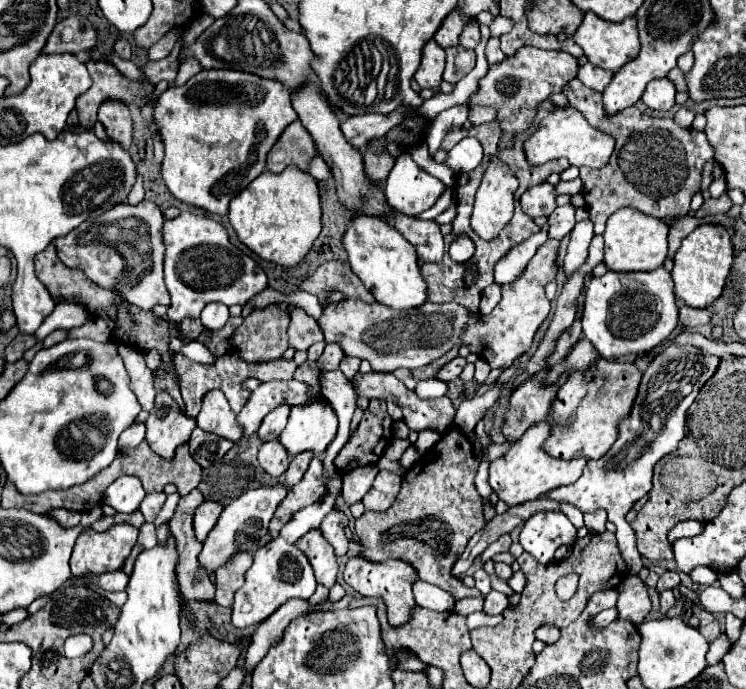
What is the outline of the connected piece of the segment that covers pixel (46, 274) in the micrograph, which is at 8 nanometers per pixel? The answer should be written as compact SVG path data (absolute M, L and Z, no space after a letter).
M49 244L43 252L39 252L35 256L35 276L45 284L45 288L49 290L51 298L55 300L55 304L61 304L61 302L77 302L81 304L93 318L103 318L101 312L105 312L105 308L109 308L109 304L113 304L113 292L111 290L105 290L105 288L99 288L97 284L93 284L81 270L77 268L67 268L57 252L55 252L55 246Z

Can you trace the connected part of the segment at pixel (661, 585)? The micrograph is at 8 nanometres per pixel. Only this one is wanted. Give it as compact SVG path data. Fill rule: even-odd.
M667 570L667 572L659 578L655 590L657 590L657 594L659 594L659 592L665 592L665 590L671 590L671 588L677 588L677 586L679 586L679 574Z

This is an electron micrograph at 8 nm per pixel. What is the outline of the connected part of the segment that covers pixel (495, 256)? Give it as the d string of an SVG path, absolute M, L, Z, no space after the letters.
M515 202L515 216L511 218L511 222L507 224L507 228L503 228L503 232L499 232L497 238L493 238L491 242L483 242L479 238L475 238L475 254L469 262L465 264L453 264L453 260L449 260L449 256L445 256L445 260L441 264L423 264L421 266L421 276L427 282L427 300L429 302L459 302L463 304L469 314L477 314L479 312L479 302L481 302L481 292L493 284L493 270L495 264L517 244L521 244L523 240L527 240L529 236L537 234L541 228L533 222L531 216L527 216L521 208L519 202Z

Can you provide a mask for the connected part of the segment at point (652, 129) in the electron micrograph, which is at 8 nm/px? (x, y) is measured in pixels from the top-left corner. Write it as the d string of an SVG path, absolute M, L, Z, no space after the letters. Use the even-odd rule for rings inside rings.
M571 80L563 94L591 126L615 136L615 152L609 164L601 170L579 168L583 180L583 196L589 206L589 218L595 224L595 234L603 234L609 216L619 208L635 208L655 218L673 218L689 212L689 202L701 188L703 166L713 160L713 146L705 132L681 128L673 120L643 114L637 106L625 108L609 116L601 104L601 92L585 88L581 80Z

